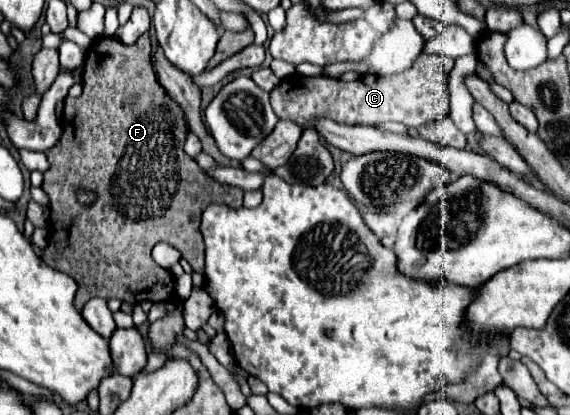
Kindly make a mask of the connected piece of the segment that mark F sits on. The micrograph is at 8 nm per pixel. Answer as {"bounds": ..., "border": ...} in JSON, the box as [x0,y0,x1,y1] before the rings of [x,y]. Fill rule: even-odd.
{"bounds":[41,34,243,310],"border":[[[143,34],[133,46],[125,46],[111,38],[103,42],[97,40],[85,58],[83,94],[76,98],[66,97],[61,140],[45,152],[51,168],[45,172],[41,188],[49,198],[51,234],[41,258],[51,268],[69,274],[77,282],[79,290],[73,302],[77,310],[81,310],[85,302],[95,296],[105,300],[117,298],[129,304],[139,304],[143,300],[173,300],[173,274],[153,262],[153,246],[157,242],[169,242],[175,248],[201,248],[199,222],[203,210],[209,204],[227,204],[229,208],[241,208],[243,204],[243,192],[239,188],[209,180],[197,162],[183,152],[183,142],[189,132],[183,110],[155,80],[149,56],[149,34]],[[135,94],[137,102],[133,104],[135,108],[131,108],[129,102]],[[77,188],[89,188],[97,200],[89,206],[81,206],[75,194]]]}

